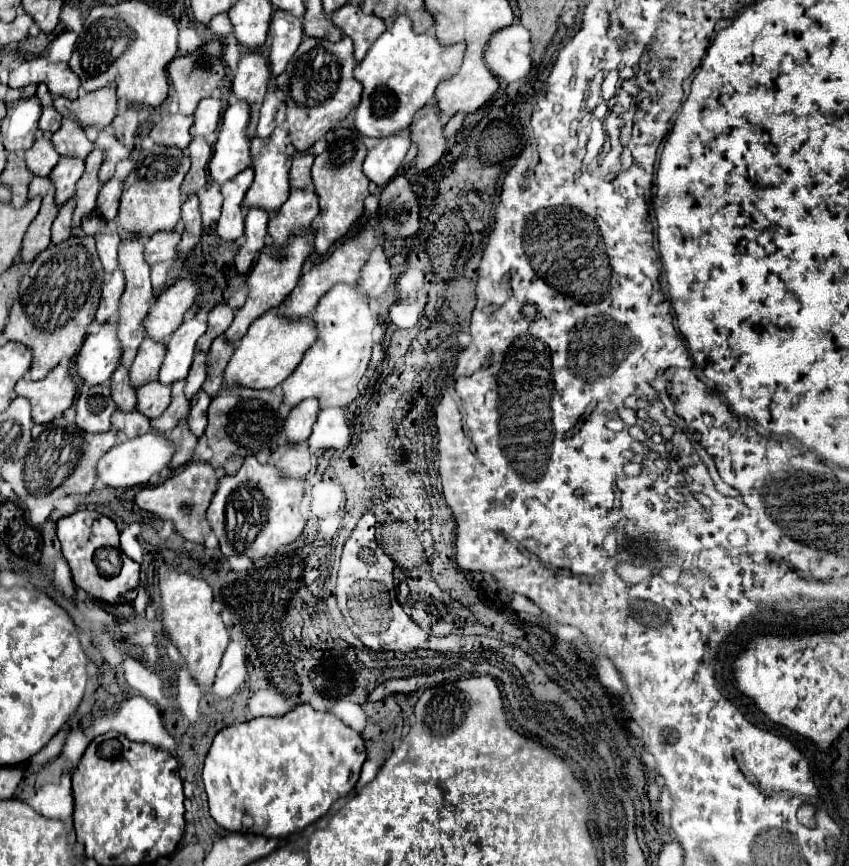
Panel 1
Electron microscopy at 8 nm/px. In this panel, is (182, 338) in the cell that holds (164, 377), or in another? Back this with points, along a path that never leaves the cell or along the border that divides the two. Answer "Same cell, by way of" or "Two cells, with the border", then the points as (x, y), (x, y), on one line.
Same cell, by way of (173, 358)

